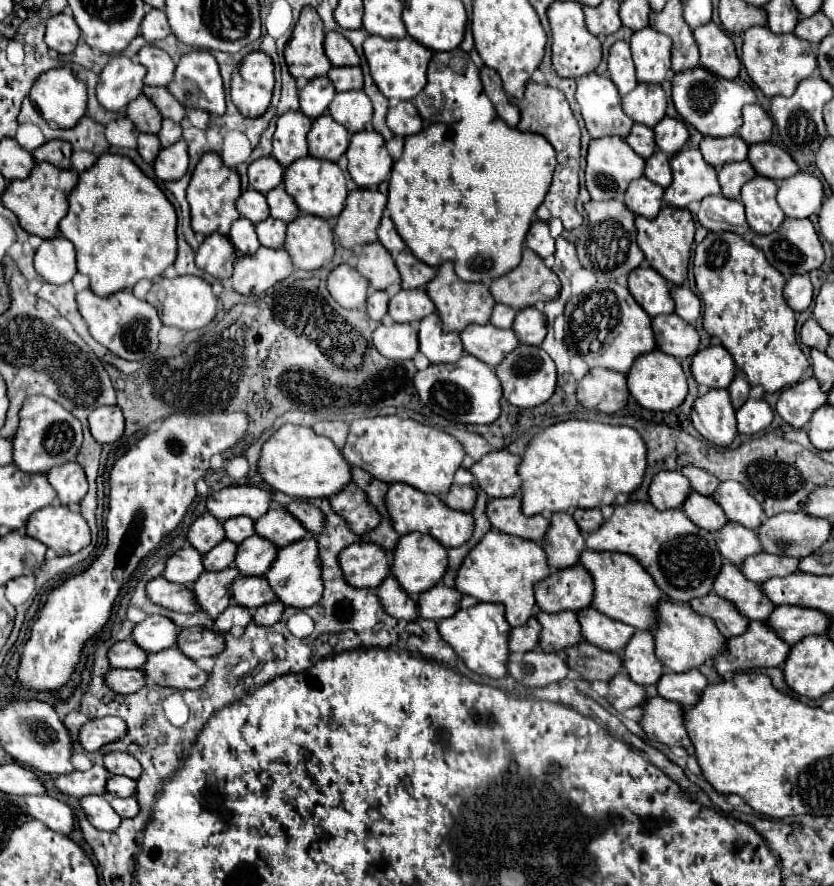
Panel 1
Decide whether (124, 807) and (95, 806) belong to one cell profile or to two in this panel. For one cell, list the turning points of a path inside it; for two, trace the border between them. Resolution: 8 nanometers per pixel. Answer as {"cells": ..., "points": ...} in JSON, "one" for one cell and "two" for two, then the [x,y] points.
{"cells":"two","points":[[108,798],[110,805],[112,806],[112,809],[114,809],[115,811],[115,814],[118,814],[123,820]]}

